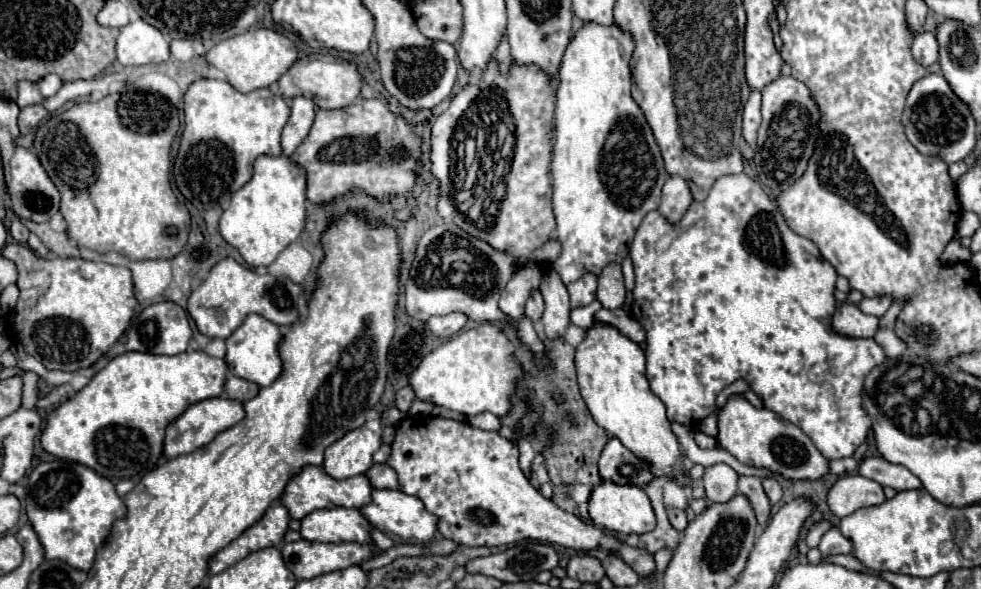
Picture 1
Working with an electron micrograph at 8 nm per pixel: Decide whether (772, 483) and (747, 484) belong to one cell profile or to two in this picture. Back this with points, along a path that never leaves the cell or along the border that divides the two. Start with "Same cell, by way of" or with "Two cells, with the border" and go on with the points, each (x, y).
Two cells, with the border (763, 479), (762, 484), (764, 487), (764, 492), (766, 492), (768, 498), (770, 499), (770, 502), (773, 505)

